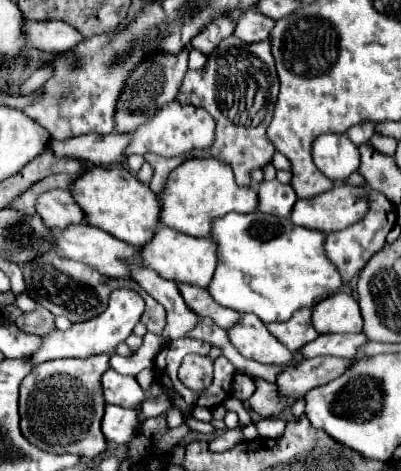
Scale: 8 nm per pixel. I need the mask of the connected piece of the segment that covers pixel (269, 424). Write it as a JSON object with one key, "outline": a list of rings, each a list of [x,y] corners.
{"outline":[[[266,418],[266,420],[260,420],[256,424],[256,428],[258,428],[262,438],[278,438],[278,436],[282,436],[286,422],[280,418]]]}

